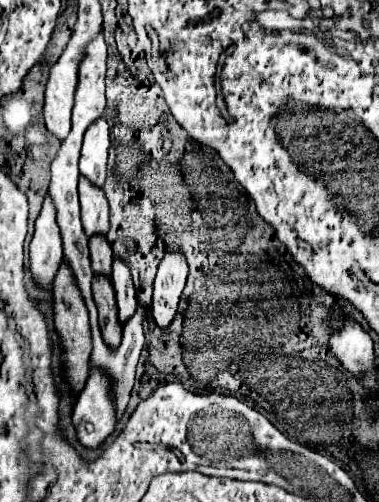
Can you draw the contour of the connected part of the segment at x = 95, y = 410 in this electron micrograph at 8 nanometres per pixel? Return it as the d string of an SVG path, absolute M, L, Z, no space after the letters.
M89 372L89 380L73 408L77 442L85 448L99 448L115 430L115 406L111 382L103 372Z

